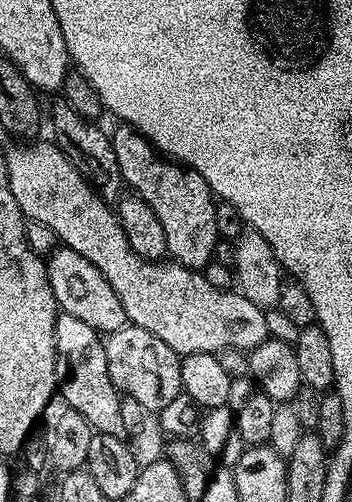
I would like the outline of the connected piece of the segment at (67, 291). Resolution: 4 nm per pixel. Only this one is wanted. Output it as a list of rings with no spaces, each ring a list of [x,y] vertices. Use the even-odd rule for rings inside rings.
[[[67,247],[57,248],[56,252],[46,261],[48,278],[50,279],[50,291],[54,291],[59,312],[74,315],[74,319],[82,319],[89,327],[94,327],[96,332],[107,335],[118,331],[124,325],[129,324],[126,311],[122,311],[122,303],[118,295],[114,295],[114,287],[106,283],[102,271],[90,263],[78,251]]]

